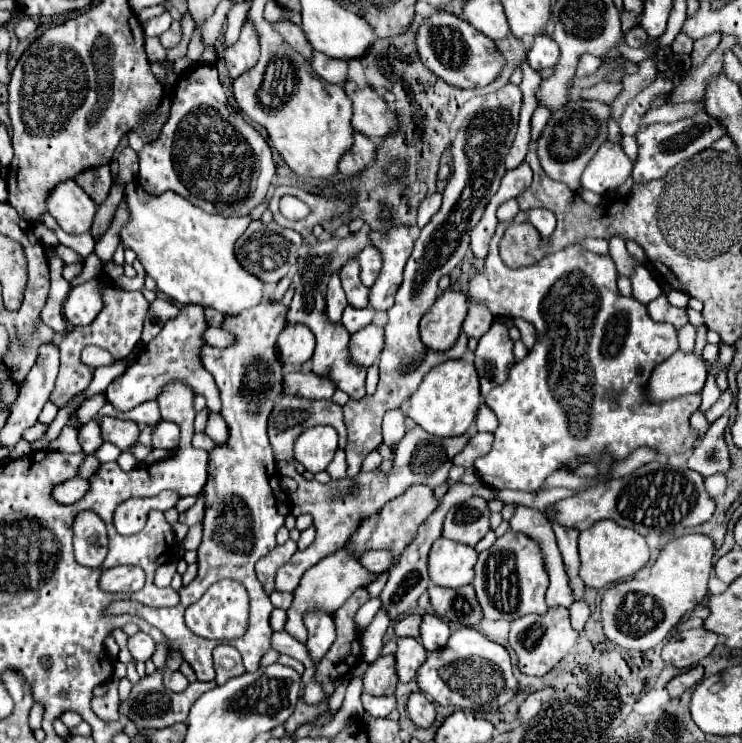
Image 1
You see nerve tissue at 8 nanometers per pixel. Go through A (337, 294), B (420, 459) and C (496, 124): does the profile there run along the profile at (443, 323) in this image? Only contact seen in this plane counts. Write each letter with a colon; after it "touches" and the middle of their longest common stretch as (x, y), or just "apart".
A: apart
B: apart
C: touches (421, 338)

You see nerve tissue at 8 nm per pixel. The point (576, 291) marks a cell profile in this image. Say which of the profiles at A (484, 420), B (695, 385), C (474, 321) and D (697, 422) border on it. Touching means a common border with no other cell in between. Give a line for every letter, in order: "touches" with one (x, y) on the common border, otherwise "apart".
A: touches (493, 413)
B: touches (667, 398)
C: touches (484, 308)
D: touches (691, 424)

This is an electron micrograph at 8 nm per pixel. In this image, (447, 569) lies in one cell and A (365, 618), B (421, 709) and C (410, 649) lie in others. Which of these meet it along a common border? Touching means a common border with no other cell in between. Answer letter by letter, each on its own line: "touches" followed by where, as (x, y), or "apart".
A: apart
B: apart
C: apart

